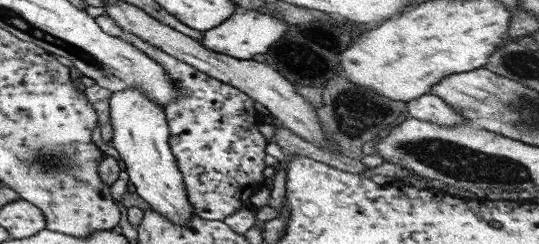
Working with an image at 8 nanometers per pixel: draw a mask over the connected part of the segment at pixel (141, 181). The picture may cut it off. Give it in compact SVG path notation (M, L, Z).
M139 89L117 91L109 99L111 104L111 126L114 133L111 146L119 152L123 161L123 169L127 171L131 183L151 209L161 213L167 221L175 225L187 225L194 215L191 202L187 198L187 190L183 184L183 176L177 168L175 156L169 145L169 127L165 110L151 103L147 95Z

